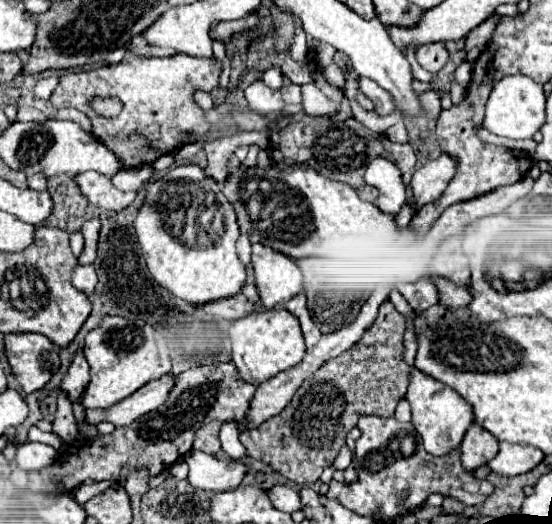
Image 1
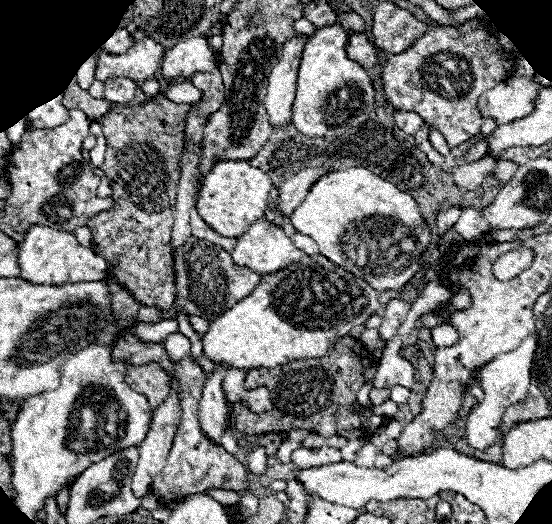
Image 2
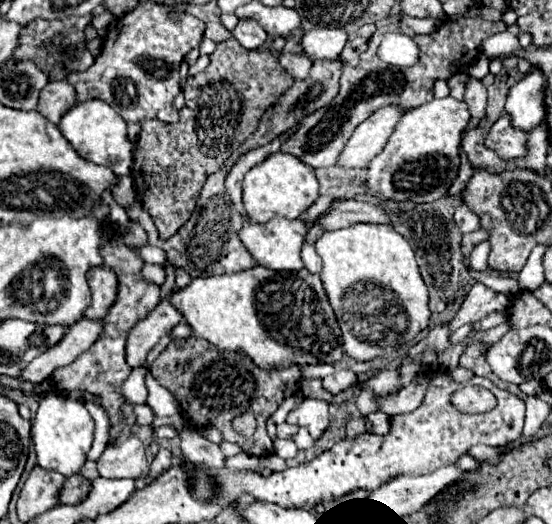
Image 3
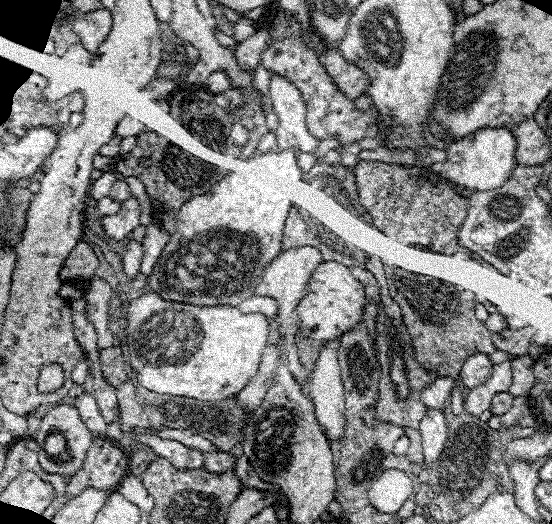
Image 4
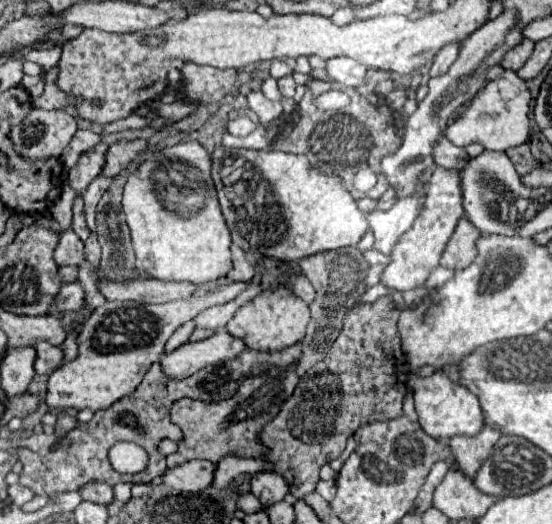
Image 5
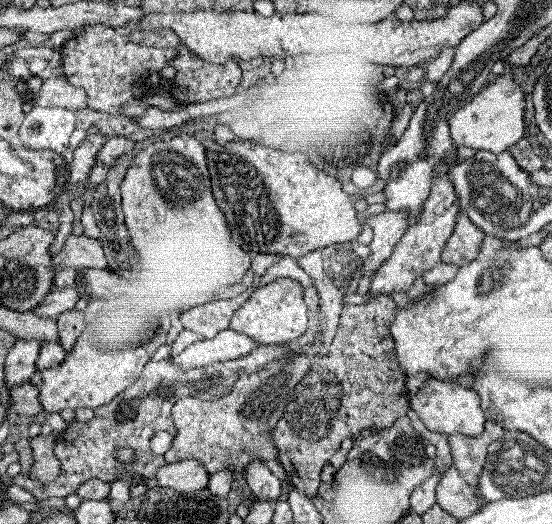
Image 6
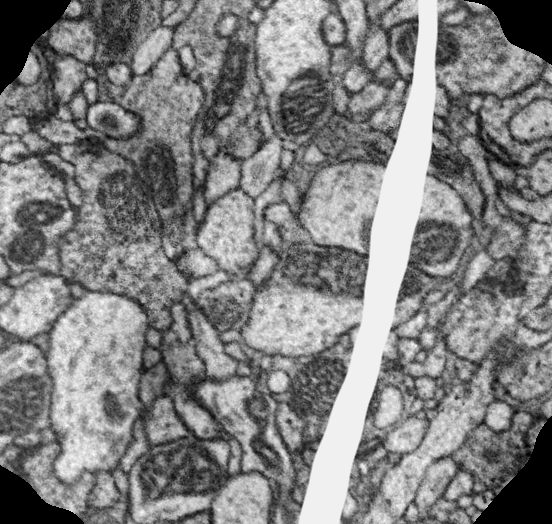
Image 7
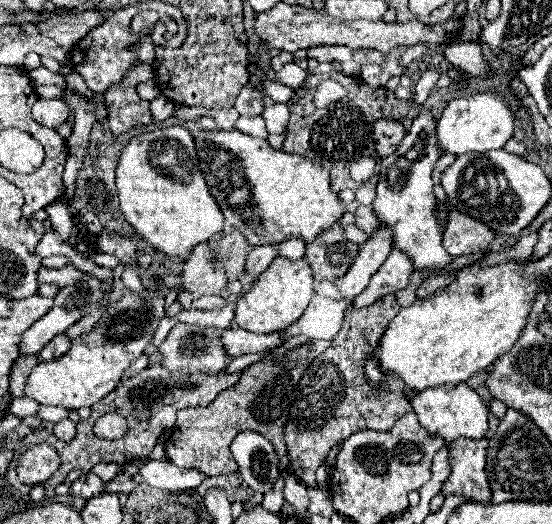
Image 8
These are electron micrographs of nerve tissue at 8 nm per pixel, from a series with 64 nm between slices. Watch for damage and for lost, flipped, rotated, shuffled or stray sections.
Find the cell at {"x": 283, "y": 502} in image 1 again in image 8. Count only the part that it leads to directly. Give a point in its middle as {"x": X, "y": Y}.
{"x": 259, "y": 466}

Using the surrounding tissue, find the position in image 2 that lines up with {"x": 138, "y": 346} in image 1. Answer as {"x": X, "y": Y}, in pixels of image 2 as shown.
{"x": 324, "y": 108}

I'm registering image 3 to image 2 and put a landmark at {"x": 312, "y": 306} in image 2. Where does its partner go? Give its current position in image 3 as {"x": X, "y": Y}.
{"x": 280, "y": 319}

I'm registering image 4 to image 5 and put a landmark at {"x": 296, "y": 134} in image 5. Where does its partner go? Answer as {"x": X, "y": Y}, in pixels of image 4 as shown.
{"x": 166, "y": 195}

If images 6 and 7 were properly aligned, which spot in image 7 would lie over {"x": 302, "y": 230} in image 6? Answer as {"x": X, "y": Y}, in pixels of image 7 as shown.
{"x": 271, "y": 300}

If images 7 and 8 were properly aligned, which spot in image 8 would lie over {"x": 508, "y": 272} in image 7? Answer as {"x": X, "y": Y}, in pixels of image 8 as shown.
{"x": 150, "y": 86}

